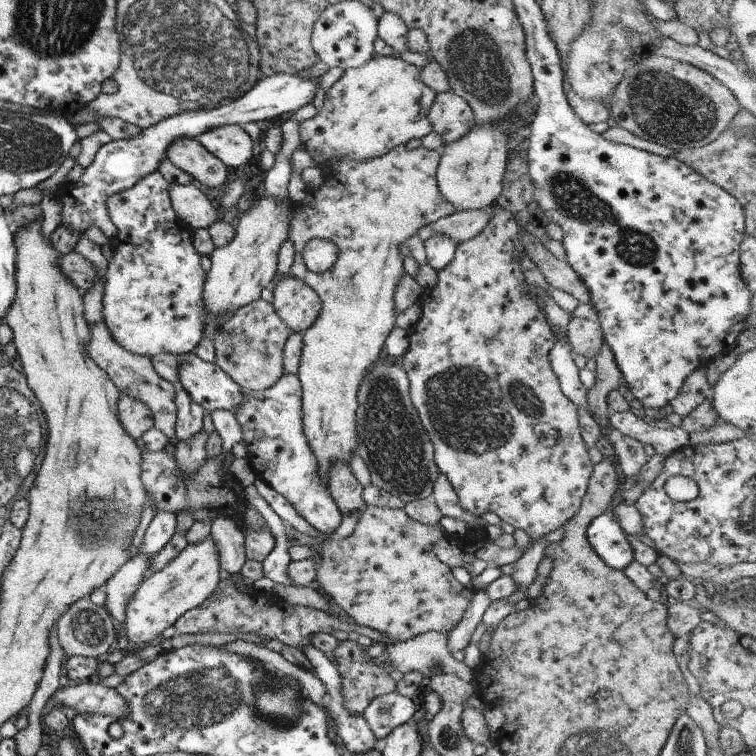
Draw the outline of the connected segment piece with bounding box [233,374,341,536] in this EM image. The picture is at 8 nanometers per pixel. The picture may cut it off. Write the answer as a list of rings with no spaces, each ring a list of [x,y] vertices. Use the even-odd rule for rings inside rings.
[[[284,374],[265,390],[241,390],[241,404],[233,412],[233,416],[241,430],[241,440],[247,444],[245,459],[254,470],[255,477],[280,493],[295,512],[319,534],[333,535],[335,528],[339,526],[341,514],[317,474],[315,456],[305,440],[300,394],[297,377]]]

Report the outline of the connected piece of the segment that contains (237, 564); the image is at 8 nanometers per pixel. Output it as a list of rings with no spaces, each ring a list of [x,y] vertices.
[[[217,516],[211,523],[208,536],[211,536],[221,570],[228,574],[240,574],[243,562],[247,560],[244,550],[243,532],[232,519]]]

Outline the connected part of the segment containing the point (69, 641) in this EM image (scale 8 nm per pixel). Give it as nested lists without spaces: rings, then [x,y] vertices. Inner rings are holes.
[[[81,598],[73,603],[65,614],[56,622],[56,635],[64,656],[82,656],[83,658],[103,658],[111,650],[116,640],[115,622],[103,606],[91,603],[88,598]]]

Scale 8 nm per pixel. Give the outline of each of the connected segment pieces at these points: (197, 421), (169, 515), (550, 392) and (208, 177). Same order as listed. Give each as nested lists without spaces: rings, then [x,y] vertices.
[[[177,385],[175,388],[173,402],[175,402],[175,412],[177,412],[177,422],[173,441],[185,442],[191,436],[197,436],[197,432],[201,432],[203,409],[185,394],[185,390]]]
[[[156,510],[147,530],[140,539],[137,539],[141,541],[139,552],[151,556],[157,554],[175,534],[175,526],[177,526],[177,520],[173,512]]]
[[[495,202],[484,208],[491,210],[491,218],[485,224],[485,228],[482,228],[481,232],[473,238],[456,243],[453,260],[445,268],[436,272],[435,286],[422,295],[419,301],[419,320],[408,334],[407,352],[401,356],[401,367],[408,378],[408,395],[411,404],[417,411],[419,422],[429,437],[433,462],[438,472],[441,472],[453,487],[459,506],[474,517],[481,517],[485,512],[493,512],[503,522],[507,522],[515,529],[523,530],[533,542],[543,542],[543,536],[557,530],[559,526],[564,526],[567,520],[577,514],[581,499],[587,490],[593,464],[589,461],[580,435],[577,407],[561,392],[557,376],[553,374],[549,366],[548,352],[553,348],[556,338],[539,310],[539,306],[525,292],[528,286],[523,280],[518,254],[519,250],[523,250],[521,232],[524,230],[515,221],[514,214]]]
[[[193,138],[173,140],[165,154],[173,166],[187,172],[195,182],[205,184],[207,188],[223,187],[227,180],[228,167]]]

